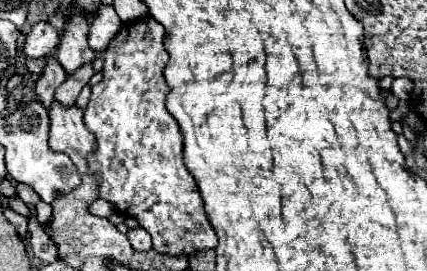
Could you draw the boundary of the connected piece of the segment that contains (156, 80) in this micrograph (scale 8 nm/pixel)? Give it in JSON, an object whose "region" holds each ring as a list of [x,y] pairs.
{"region":[[[151,17],[127,23],[109,41],[105,51],[103,81],[95,85],[95,95],[89,97],[83,123],[95,135],[95,149],[87,155],[89,173],[97,177],[99,199],[109,201],[117,213],[137,219],[139,227],[149,231],[153,249],[161,255],[193,255],[197,251],[215,249],[217,235],[205,215],[203,199],[199,195],[197,183],[183,163],[183,135],[177,121],[165,109],[167,83],[163,79],[163,67],[169,61],[163,49],[165,29]]]}

